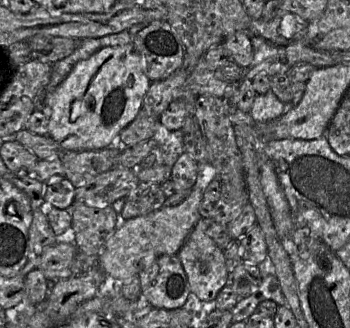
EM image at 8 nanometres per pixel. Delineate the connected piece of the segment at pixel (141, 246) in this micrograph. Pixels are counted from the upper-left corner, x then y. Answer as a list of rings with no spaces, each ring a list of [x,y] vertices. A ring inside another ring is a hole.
[[[198,165],[197,180],[196,180],[195,184],[193,185],[193,187],[190,189],[190,193],[189,193],[188,197],[184,201],[182,201],[180,204],[178,204],[176,206],[162,206],[160,209],[153,211],[147,215],[135,217],[135,218],[132,218],[129,220],[123,220],[122,218],[120,218],[118,227],[115,229],[113,234],[107,239],[107,241],[105,242],[105,244],[103,246],[101,253],[99,254],[100,262],[101,262],[101,265],[103,267],[105,274],[113,277],[117,281],[124,282],[125,280],[128,280],[134,276],[138,276],[138,274],[143,269],[147,269],[148,267],[150,267],[151,264],[159,256],[161,256],[161,255],[177,255],[178,251],[180,250],[180,248],[184,244],[185,240],[187,239],[189,233],[191,232],[193,227],[196,225],[196,223],[201,219],[201,216],[200,216],[200,213],[198,210],[199,205],[200,205],[202,198],[203,198],[203,193],[204,193],[203,189],[201,188],[201,179],[202,179],[202,175],[199,172],[199,165]]]

